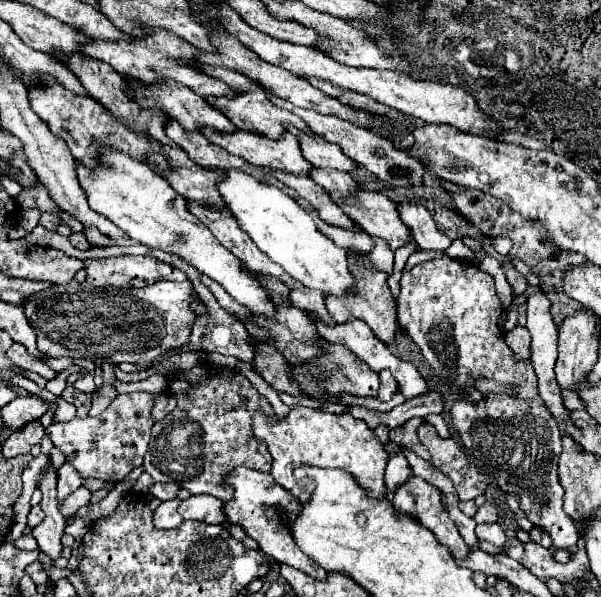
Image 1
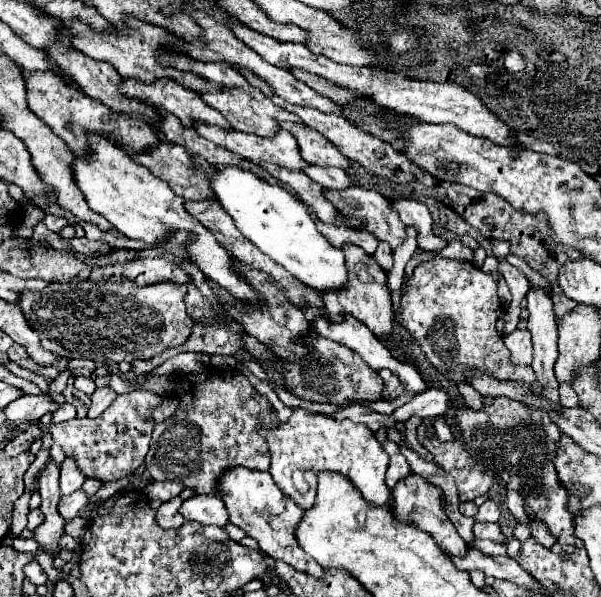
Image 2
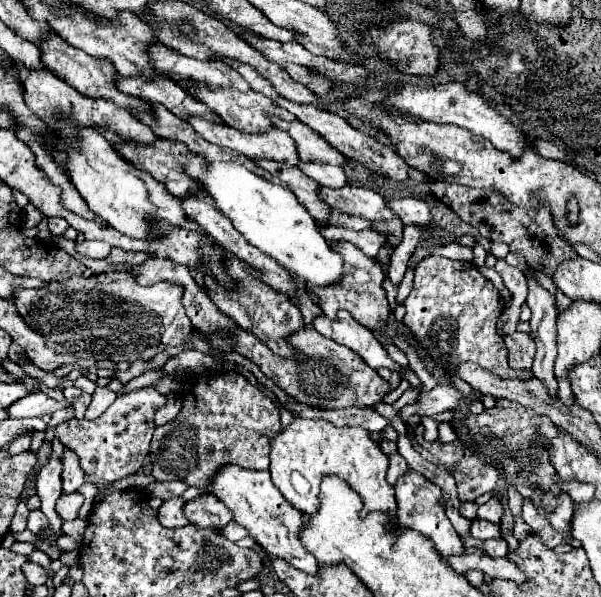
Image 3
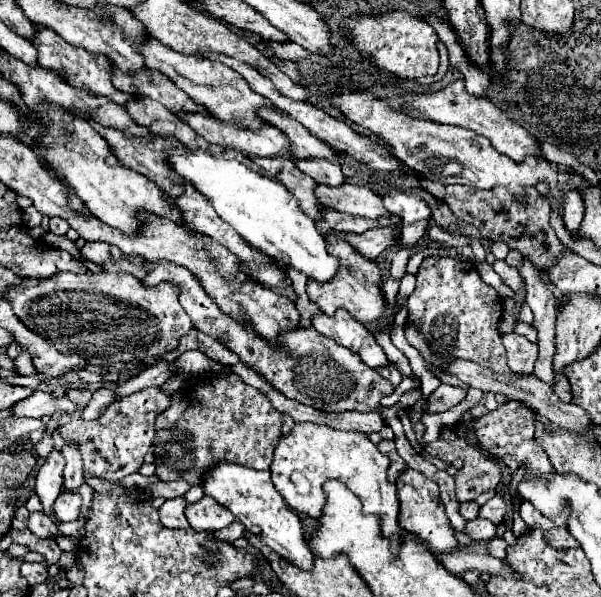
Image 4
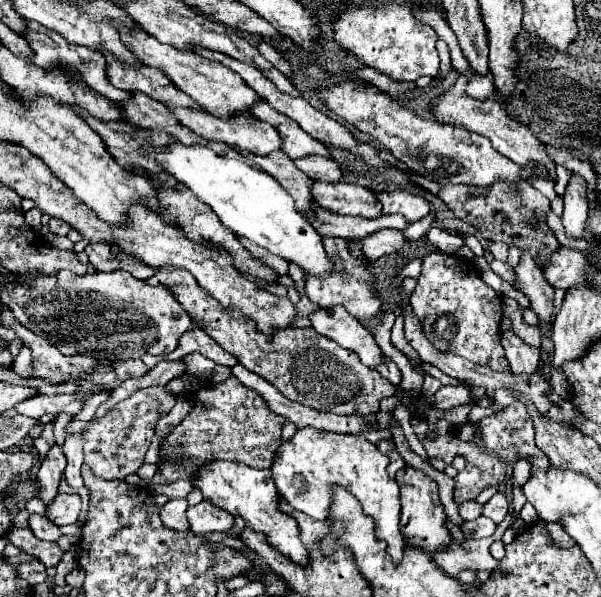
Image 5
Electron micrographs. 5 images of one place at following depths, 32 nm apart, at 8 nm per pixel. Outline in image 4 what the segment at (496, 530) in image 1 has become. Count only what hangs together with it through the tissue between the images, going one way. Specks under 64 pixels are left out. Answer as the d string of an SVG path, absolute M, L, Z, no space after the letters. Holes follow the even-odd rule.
M476 518L476 520L468 522L466 534L472 536L474 540L490 540L496 536L496 524L492 524L490 520L484 520L484 518Z

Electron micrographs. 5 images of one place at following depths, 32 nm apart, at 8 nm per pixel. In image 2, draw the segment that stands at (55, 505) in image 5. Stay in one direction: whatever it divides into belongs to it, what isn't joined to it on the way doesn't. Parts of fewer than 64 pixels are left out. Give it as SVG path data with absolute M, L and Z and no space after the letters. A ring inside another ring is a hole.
M76 490L74 494L70 496L64 496L58 504L58 510L60 514L66 518L66 520L72 520L74 516L78 516L78 510L88 502L88 496L84 490Z

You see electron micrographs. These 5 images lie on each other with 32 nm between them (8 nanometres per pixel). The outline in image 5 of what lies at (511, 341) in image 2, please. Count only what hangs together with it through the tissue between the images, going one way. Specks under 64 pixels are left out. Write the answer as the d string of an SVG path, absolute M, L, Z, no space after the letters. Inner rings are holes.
M512 330L501 334L501 344L506 350L506 358L510 364L510 370L514 374L522 372L534 372L540 360L540 350L532 347L522 338L519 338Z

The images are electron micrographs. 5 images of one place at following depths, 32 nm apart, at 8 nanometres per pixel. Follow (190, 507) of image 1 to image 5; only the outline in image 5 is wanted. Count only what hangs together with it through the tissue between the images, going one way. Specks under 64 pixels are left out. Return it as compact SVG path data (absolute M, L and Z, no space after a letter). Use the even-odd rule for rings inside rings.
M202 500L200 504L188 508L188 522L194 534L226 532L232 528L234 516L222 508L216 508L210 500Z

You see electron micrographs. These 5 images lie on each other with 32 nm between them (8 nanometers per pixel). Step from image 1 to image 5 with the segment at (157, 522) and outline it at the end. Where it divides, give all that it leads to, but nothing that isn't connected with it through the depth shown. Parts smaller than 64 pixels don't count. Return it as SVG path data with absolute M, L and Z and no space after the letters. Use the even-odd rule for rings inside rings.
M184 498L168 500L160 508L160 518L162 518L164 526L172 528L172 530L188 530L190 524L186 520L186 508L188 508L188 502Z

